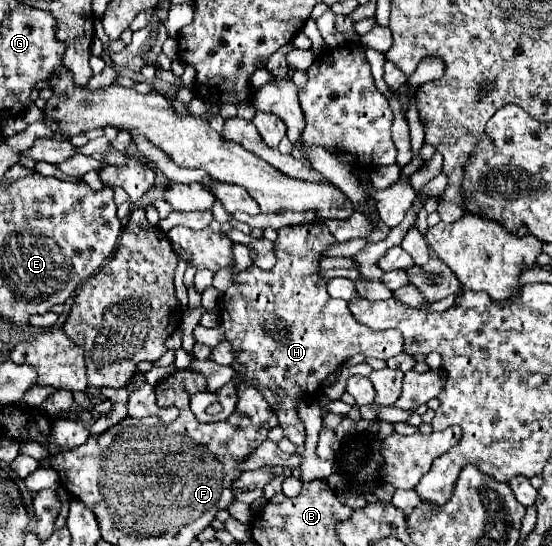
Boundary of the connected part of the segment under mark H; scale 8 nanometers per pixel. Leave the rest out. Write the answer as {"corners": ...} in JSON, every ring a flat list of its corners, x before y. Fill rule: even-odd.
{"corners":[[306,222,296,226,284,226,278,230,278,238,274,240,274,254,276,266,272,270,260,270,254,264,244,272,234,274,230,280,228,290,220,300,220,326,218,328,205,328,199,324,194,329,194,339,210,348,216,348,220,342,230,342,234,350,232,368,238,372,230,382,226,382,218,392,198,392,190,398,192,412,200,422,220,422,234,412,234,402,238,394,238,384,256,380,258,384,268,386,278,396,278,406,274,408,278,416,278,426,284,430,284,436,300,446,304,444,304,424,298,420,298,402,314,398,322,390,322,382,334,374,350,356,364,354,368,358,388,360,402,352,402,336,398,330,384,330,374,332,368,326,362,326,348,310,346,300,332,300,326,292,326,280,320,278,318,260,322,258,320,252,334,244,334,236,328,232,324,222]]}

